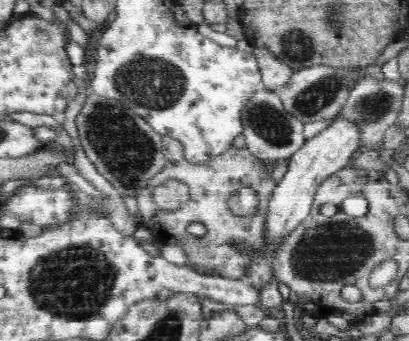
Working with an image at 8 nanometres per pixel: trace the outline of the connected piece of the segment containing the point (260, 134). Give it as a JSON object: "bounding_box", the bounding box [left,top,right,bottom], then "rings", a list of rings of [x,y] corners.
{"bounding_box":[242,88,307,167],"rings":[[[266,88],[256,91],[246,103],[242,111],[242,131],[248,151],[267,163],[268,167],[275,167],[270,165],[272,161],[286,163],[286,159],[290,160],[307,141],[303,123],[284,109],[277,91],[268,91]]]}

